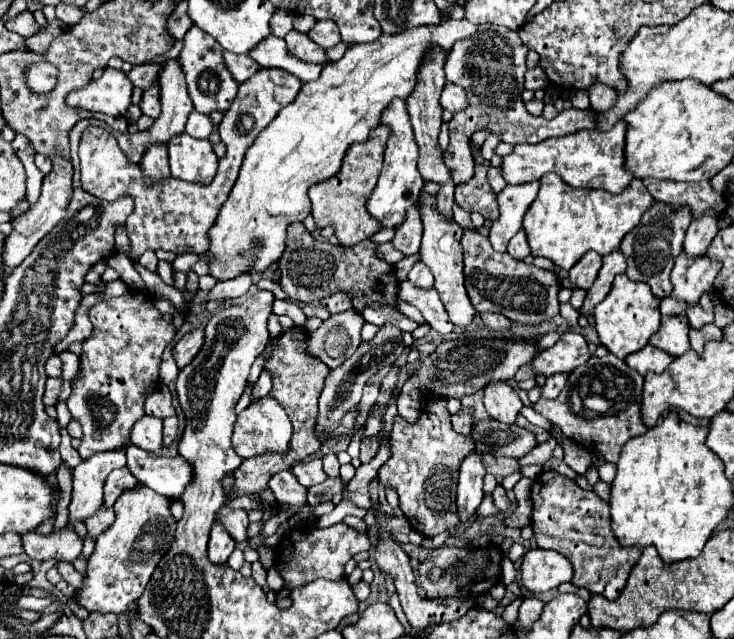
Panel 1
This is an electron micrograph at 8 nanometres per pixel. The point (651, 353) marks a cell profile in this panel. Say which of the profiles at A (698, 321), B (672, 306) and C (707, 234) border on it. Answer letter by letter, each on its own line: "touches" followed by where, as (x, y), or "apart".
A: apart
B: apart
C: apart

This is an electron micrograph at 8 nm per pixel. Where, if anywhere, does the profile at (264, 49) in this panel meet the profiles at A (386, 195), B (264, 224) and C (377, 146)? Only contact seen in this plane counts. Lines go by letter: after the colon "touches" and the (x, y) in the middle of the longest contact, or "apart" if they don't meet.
A: apart
B: touches (314, 79)
C: apart

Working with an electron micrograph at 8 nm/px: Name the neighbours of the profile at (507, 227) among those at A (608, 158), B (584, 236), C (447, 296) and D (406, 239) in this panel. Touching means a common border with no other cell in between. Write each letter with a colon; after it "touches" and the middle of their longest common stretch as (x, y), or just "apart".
A: touches (523, 182)
B: touches (530, 203)
C: apart
D: apart

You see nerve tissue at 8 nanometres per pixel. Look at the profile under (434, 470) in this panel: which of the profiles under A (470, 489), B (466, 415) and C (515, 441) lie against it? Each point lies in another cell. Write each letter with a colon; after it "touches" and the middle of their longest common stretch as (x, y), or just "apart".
A: touches (456, 487)
B: touches (456, 430)
C: touches (474, 442)

